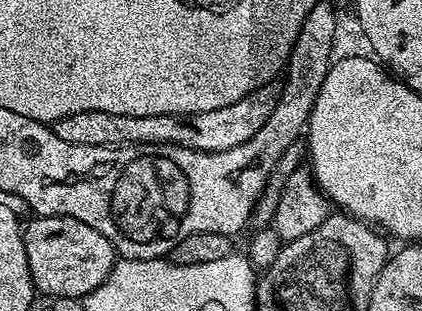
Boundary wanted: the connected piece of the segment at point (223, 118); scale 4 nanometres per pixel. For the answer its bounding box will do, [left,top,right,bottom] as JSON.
[54,80,281,152]

